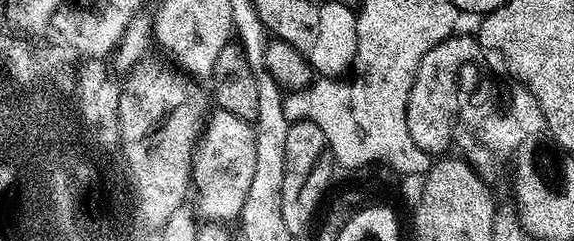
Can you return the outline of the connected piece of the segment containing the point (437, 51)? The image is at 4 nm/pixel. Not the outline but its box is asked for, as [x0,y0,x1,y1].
[406,32,479,156]

